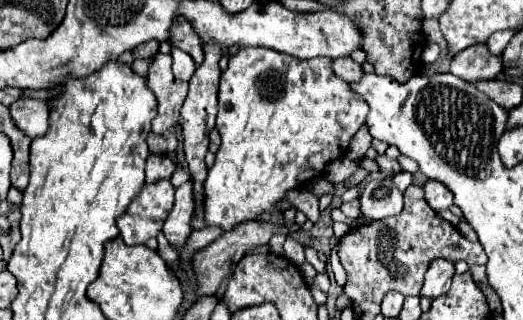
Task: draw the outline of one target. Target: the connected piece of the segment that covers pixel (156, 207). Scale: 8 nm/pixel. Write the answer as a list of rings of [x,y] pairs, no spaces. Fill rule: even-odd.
[[[170,180],[146,184],[126,214],[118,220],[120,236],[128,246],[144,244],[162,232],[164,220],[174,204],[174,186]]]

